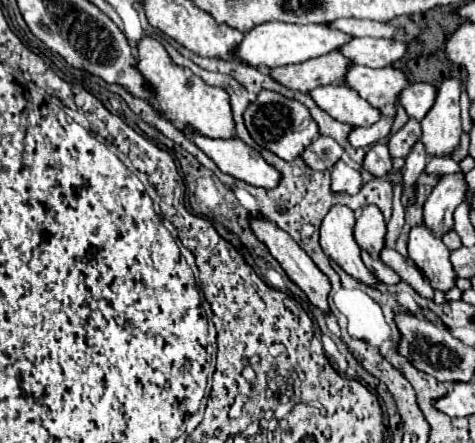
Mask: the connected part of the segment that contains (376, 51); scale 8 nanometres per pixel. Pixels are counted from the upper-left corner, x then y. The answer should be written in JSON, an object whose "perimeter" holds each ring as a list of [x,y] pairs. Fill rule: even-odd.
{"perimeter":[[[350,38],[350,42],[338,48],[338,52],[354,64],[382,68],[400,60],[406,52],[406,44],[386,38]]]}

